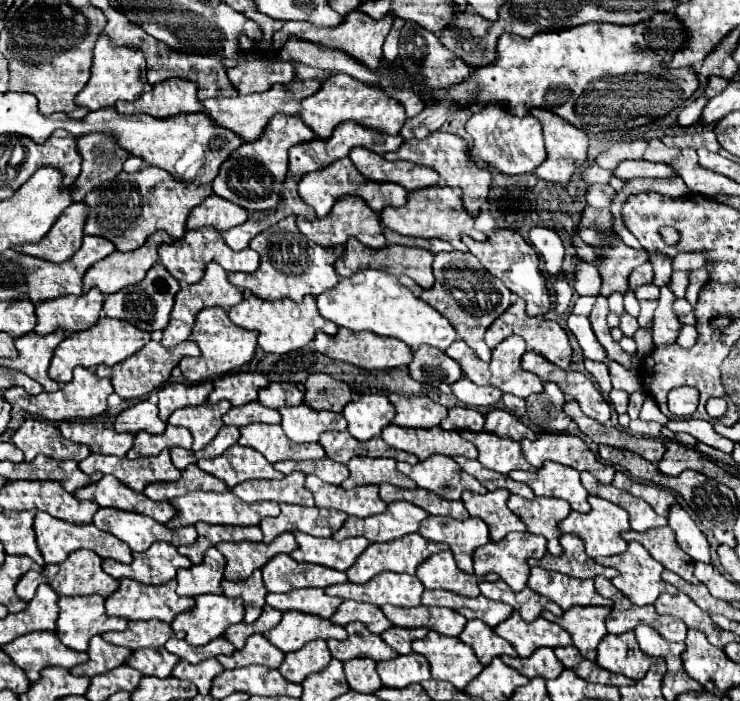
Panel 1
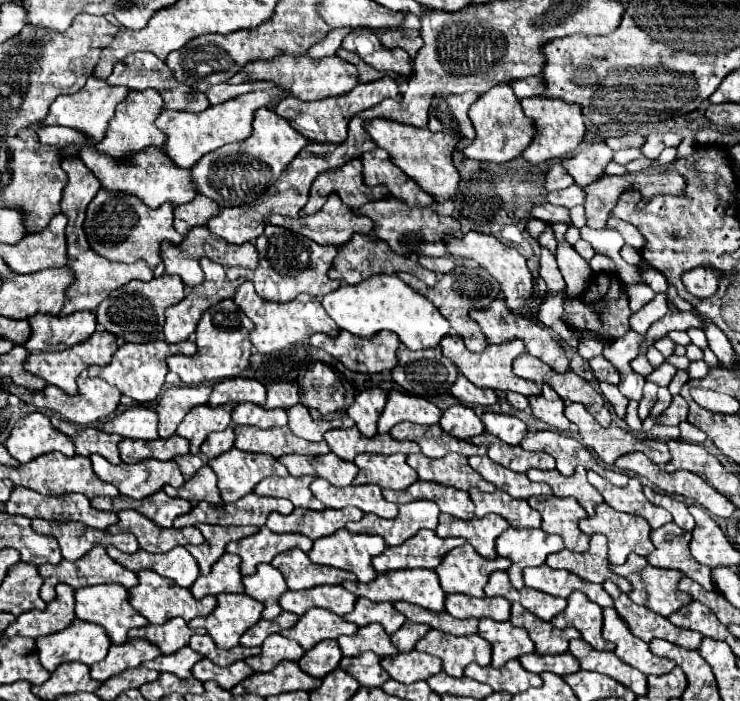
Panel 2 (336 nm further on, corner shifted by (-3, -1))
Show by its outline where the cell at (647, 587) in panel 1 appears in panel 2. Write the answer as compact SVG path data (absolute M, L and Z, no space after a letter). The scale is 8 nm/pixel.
M630 555L626 559L624 565L612 565L610 567L614 573L622 575L624 579L628 579L632 583L632 591L630 591L630 599L638 605L644 605L652 611L656 611L658 615L662 617L668 617L672 613L676 613L678 609L682 609L684 605L688 605L692 601L692 597L688 593L682 593L678 591L678 581L684 577L682 571L676 571L676 569L658 569L658 567L652 567L646 557L640 557L640 555Z

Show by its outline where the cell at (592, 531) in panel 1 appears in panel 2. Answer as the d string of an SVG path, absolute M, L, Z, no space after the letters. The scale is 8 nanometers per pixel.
M605 502L596 507L596 514L580 521L586 535L604 533L608 537L610 563L622 565L630 553L648 555L654 545L650 541L650 525L638 515L620 513Z

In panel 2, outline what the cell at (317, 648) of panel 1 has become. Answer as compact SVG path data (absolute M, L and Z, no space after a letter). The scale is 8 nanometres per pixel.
M328 639L306 651L304 657L298 661L298 665L302 667L304 673L322 679L338 667L340 659L342 659L342 651L338 649L338 643Z

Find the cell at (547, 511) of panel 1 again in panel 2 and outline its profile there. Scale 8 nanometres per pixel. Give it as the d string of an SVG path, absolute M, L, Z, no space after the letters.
M530 497L528 503L542 515L542 531L560 535L566 549L584 553L590 547L590 537L578 529L578 521L586 517L586 511L572 497Z

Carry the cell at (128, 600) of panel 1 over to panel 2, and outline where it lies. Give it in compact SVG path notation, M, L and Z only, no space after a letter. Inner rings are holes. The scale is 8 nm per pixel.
M140 571L138 577L140 577L140 583L134 589L130 589L130 603L134 605L134 609L138 609L138 613L142 613L154 625L164 623L166 619L174 619L174 617L182 617L184 621L190 621L198 615L176 615L176 613L212 613L216 607L216 597L208 595L204 599L194 599L188 589L176 585L168 577L162 577L154 571ZM160 613L170 613L170 615L160 615Z

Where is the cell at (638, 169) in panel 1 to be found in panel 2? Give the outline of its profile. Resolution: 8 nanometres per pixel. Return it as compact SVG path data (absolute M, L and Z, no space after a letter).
M592 143L582 147L574 157L564 159L562 167L576 181L576 185L586 187L602 177L604 167L612 161L612 149L606 143Z

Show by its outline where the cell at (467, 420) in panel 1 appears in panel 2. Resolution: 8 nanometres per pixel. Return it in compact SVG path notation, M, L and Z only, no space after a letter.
M452 405L452 407L448 407L442 413L440 427L446 433L452 433L458 439L468 439L468 437L484 433L484 423L474 413L474 409L466 407L466 405Z

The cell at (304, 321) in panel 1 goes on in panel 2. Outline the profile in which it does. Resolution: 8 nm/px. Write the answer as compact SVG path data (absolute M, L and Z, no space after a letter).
M246 281L238 287L234 303L238 303L238 307L254 321L256 327L250 333L250 341L260 353L272 353L272 351L284 349L286 345L298 343L314 333L326 333L328 337L336 337L340 331L338 325L334 325L334 321L328 317L328 313L324 311L324 307L320 305L318 299L310 299L308 303L300 303L298 299L294 299L290 303L264 301L262 297L256 295L254 285L250 281Z

